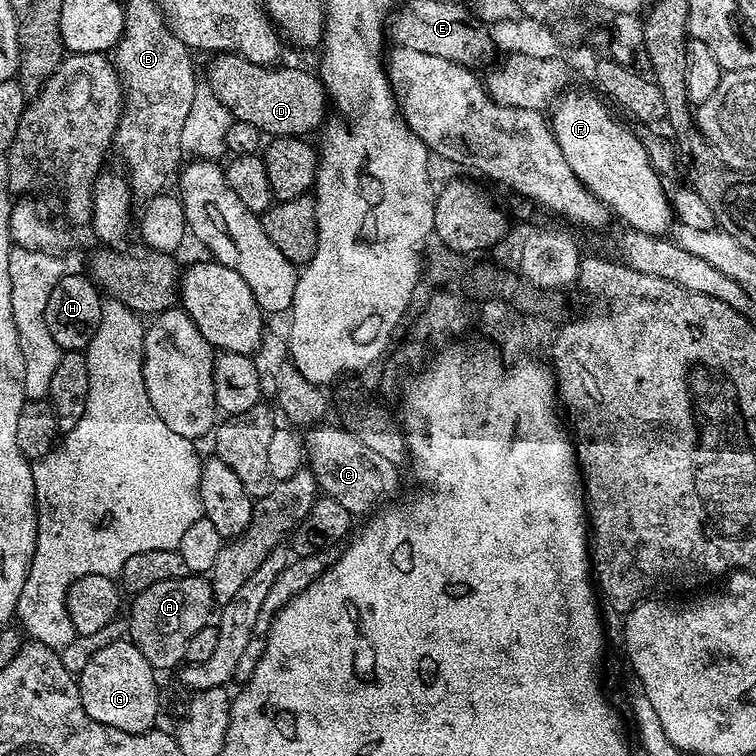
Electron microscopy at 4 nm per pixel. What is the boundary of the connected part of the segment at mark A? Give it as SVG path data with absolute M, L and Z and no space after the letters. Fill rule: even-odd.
M200 574L170 578L170 582L146 586L146 590L135 593L131 600L132 609L126 612L127 639L157 670L175 669L184 660L186 642L190 642L190 638L194 638L194 634L206 627L214 616L212 581Z

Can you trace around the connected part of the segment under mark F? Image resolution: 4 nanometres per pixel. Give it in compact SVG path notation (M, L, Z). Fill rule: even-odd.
M565 91L564 95L556 101L550 112L552 133L558 142L558 146L562 146L562 154L566 154L566 162L570 162L570 170L574 170L576 177L607 208L615 213L615 215L617 212L628 223L627 227L631 231L645 232L654 237L663 237L667 233L664 231L667 230L668 223L670 223L670 228L674 220L670 196L667 191L664 193L665 181L654 170L654 166L646 154L644 144L641 142L639 135L635 131L632 133L630 129L624 128L622 121L615 120L612 117L613 109L599 95L596 95L596 97L591 96L588 92L572 91Z

